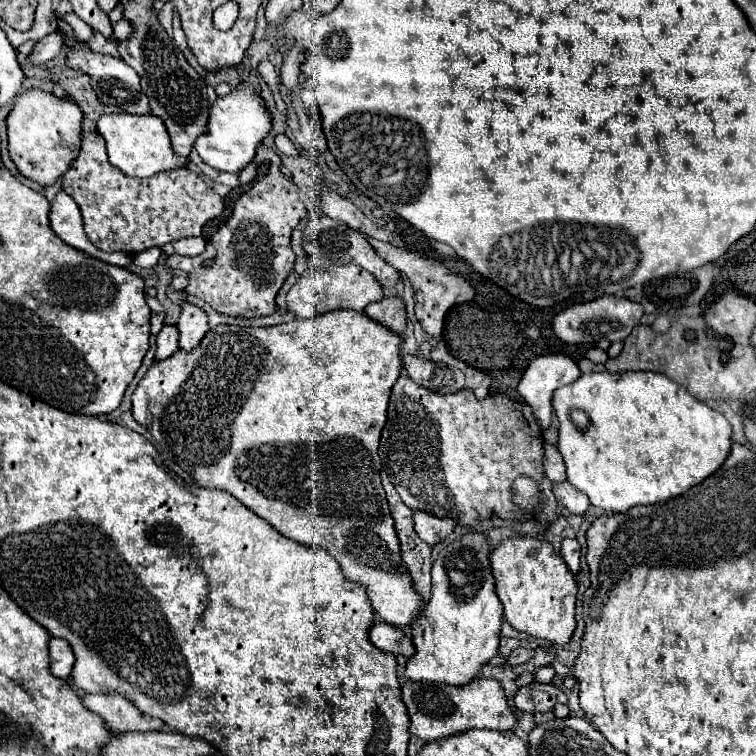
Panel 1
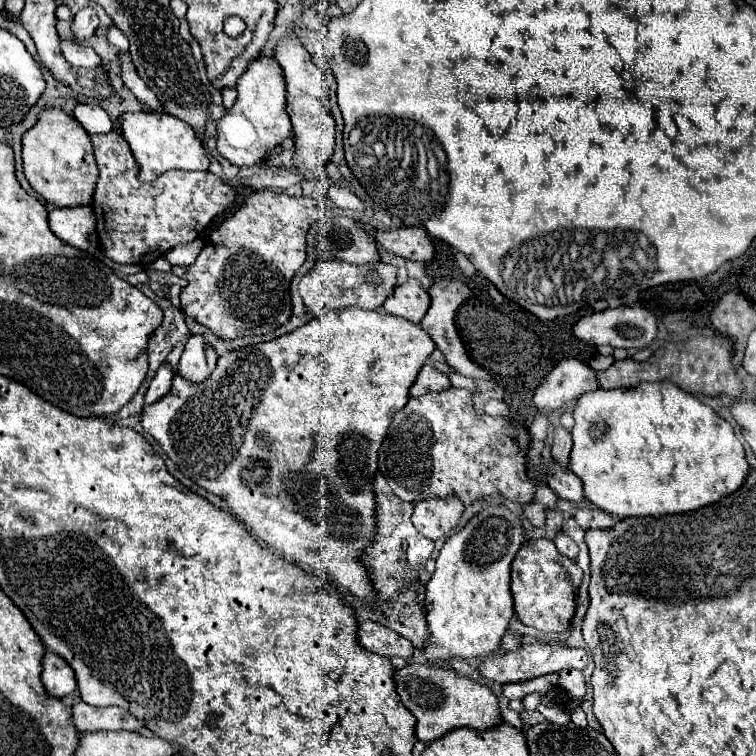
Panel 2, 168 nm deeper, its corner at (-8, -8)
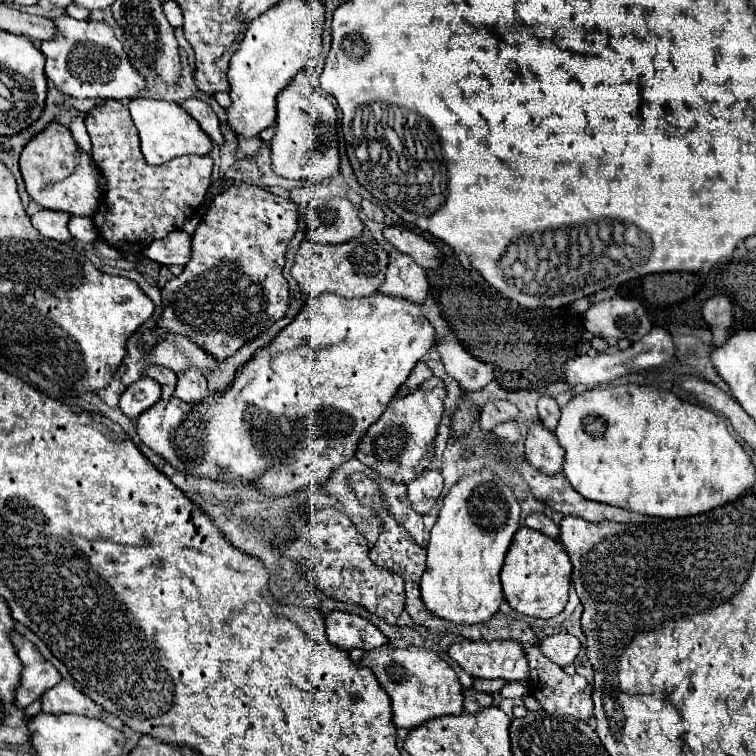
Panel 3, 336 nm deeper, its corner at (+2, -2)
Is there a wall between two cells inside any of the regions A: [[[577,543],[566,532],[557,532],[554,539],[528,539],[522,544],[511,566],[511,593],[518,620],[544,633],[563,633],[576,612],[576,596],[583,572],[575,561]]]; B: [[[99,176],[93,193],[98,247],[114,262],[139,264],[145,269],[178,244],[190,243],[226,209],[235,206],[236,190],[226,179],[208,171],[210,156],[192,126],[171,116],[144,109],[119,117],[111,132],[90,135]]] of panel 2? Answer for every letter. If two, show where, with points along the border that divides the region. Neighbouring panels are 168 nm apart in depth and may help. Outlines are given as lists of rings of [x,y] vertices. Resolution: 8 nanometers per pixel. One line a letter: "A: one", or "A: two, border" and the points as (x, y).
A: two, border (552, 539), (555, 547), (561, 553), (574, 560)
B: two, border (115, 123), (137, 160), (137, 178), (139, 180), (151, 181), (171, 169), (207, 171)

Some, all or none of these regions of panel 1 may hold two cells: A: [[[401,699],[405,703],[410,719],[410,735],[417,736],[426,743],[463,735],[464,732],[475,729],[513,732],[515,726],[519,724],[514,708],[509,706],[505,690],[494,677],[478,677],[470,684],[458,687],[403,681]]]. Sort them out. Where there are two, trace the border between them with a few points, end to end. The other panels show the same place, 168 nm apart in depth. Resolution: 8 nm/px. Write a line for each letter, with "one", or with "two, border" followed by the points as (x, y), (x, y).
A: one

